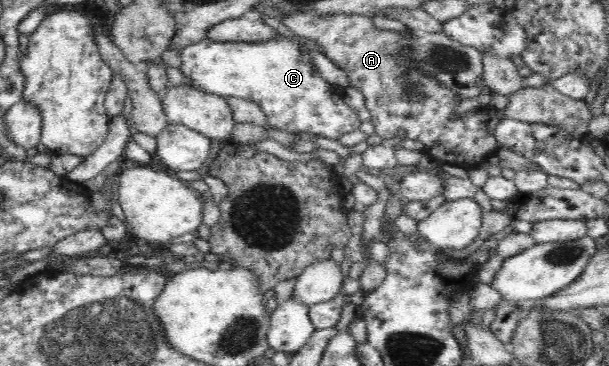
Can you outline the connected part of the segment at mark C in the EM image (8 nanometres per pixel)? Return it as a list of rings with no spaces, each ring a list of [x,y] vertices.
[[[281,35],[273,41],[257,43],[215,42],[206,37],[199,43],[181,49],[181,60],[180,70],[185,78],[189,78],[189,87],[221,97],[233,96],[253,101],[265,113],[268,124],[277,129],[295,134],[309,132],[338,140],[347,132],[359,130],[359,125],[362,124],[357,110],[347,106],[341,94],[337,94],[336,85],[323,79],[312,65],[311,58],[307,50],[301,46],[301,42],[291,41]]]

